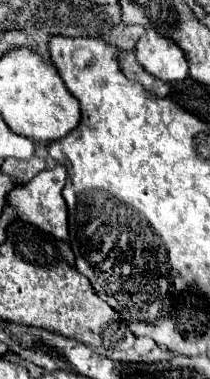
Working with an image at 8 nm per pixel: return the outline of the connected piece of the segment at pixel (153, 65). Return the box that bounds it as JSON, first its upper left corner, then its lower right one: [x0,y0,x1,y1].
[136,30,188,82]

